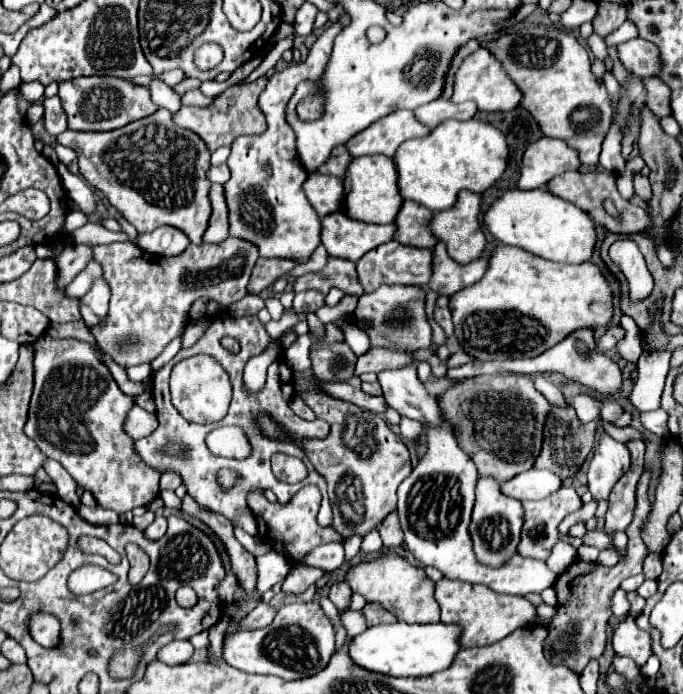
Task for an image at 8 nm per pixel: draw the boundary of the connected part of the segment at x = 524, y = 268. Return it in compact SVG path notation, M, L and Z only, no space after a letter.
M499 245L489 259L489 269L483 275L483 281L477 281L475 285L455 293L449 309L457 309L457 339L475 359L531 359L563 341L575 329L605 327L613 317L613 289L601 269L591 261L579 265L551 263L519 247Z

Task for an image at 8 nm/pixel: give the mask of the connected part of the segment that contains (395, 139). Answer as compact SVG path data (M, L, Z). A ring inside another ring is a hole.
M401 109L395 111L373 125L369 125L363 133L357 133L353 139L347 141L347 149L351 151L353 157L359 155L387 155L395 157L399 145L407 139L413 137L425 137L429 135L431 129L419 123L413 115L413 111Z

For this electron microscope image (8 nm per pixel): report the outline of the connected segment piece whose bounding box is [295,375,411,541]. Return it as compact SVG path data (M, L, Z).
M315 375L295 381L297 395L315 409L319 419L327 419L331 431L325 439L299 439L295 443L305 451L315 471L319 471L319 475L327 481L333 509L331 529L335 529L343 541L353 535L363 537L373 527L381 525L391 511L395 511L397 487L411 473L409 449L379 415L353 403L327 397L319 385L321 381Z

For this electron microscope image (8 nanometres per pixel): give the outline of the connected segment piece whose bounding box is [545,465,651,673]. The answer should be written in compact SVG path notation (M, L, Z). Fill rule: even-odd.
M645 465L645 469L637 483L637 505L635 505L635 515L633 521L626 529L628 537L627 557L621 559L613 567L603 567L598 563L585 563L585 561L575 561L555 583L557 599L559 599L559 613L549 625L549 635L545 639L545 657L557 665L565 663L569 669L575 669L577 673L583 671L583 667L589 663L589 659L599 657L605 649L605 627L611 617L611 611L607 609L609 599L615 589L619 589L621 581L637 575L643 571L643 559L647 557L647 547L641 539L641 527L647 521L647 515L651 511L651 503L647 499L647 489L651 481L651 469Z

